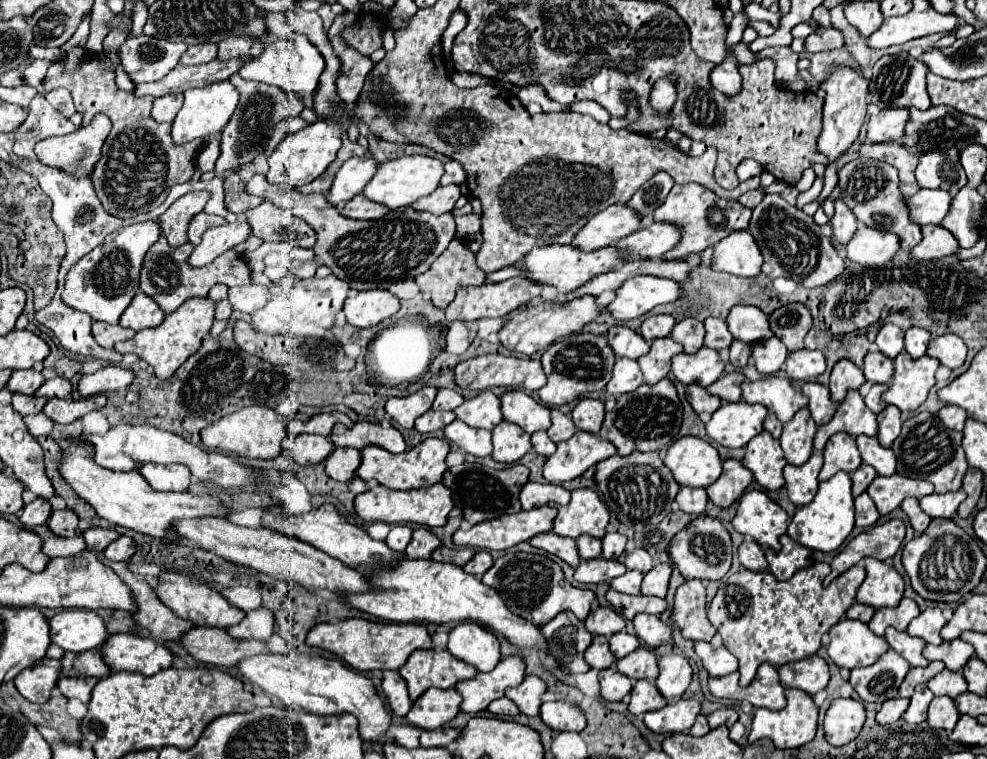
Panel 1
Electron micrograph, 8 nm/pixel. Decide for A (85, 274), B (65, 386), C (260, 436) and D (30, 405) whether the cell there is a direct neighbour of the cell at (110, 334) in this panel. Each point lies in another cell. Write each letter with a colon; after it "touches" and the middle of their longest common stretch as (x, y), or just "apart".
A: touches (106, 322)
B: apart
C: apart
D: apart

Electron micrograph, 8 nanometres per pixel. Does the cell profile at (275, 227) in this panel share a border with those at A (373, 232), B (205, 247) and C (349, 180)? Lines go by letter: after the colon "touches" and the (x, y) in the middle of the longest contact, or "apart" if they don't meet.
A: touches (296, 216)
B: touches (249, 224)
C: apart

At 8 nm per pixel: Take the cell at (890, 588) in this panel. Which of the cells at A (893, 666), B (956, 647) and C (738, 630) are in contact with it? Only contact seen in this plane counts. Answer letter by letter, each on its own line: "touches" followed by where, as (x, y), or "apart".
A: apart
B: apart
C: touches (862, 581)

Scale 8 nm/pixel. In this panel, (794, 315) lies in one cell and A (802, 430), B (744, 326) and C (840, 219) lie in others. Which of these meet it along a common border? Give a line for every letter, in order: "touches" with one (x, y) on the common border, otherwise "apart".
A: apart
B: touches (769, 325)
C: apart

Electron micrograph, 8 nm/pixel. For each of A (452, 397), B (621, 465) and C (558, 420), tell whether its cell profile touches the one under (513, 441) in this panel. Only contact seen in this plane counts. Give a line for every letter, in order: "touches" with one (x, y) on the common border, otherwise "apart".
A: apart
B: apart
C: apart

